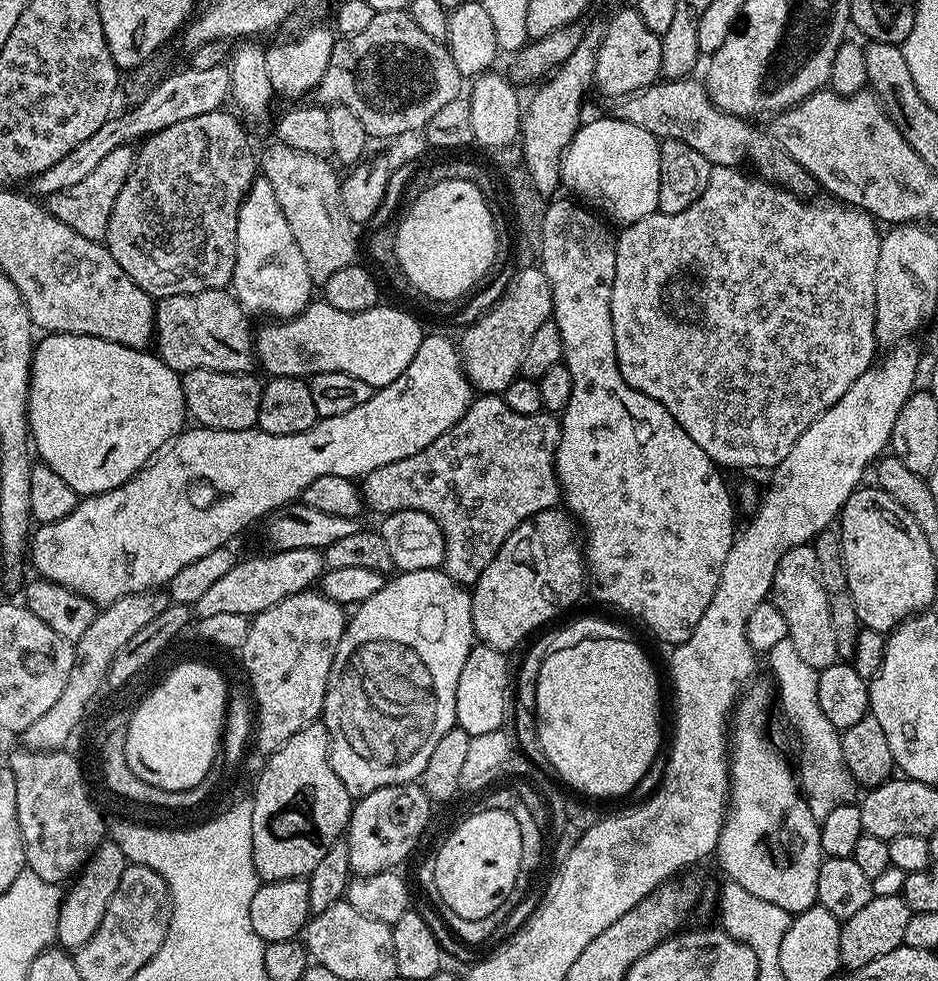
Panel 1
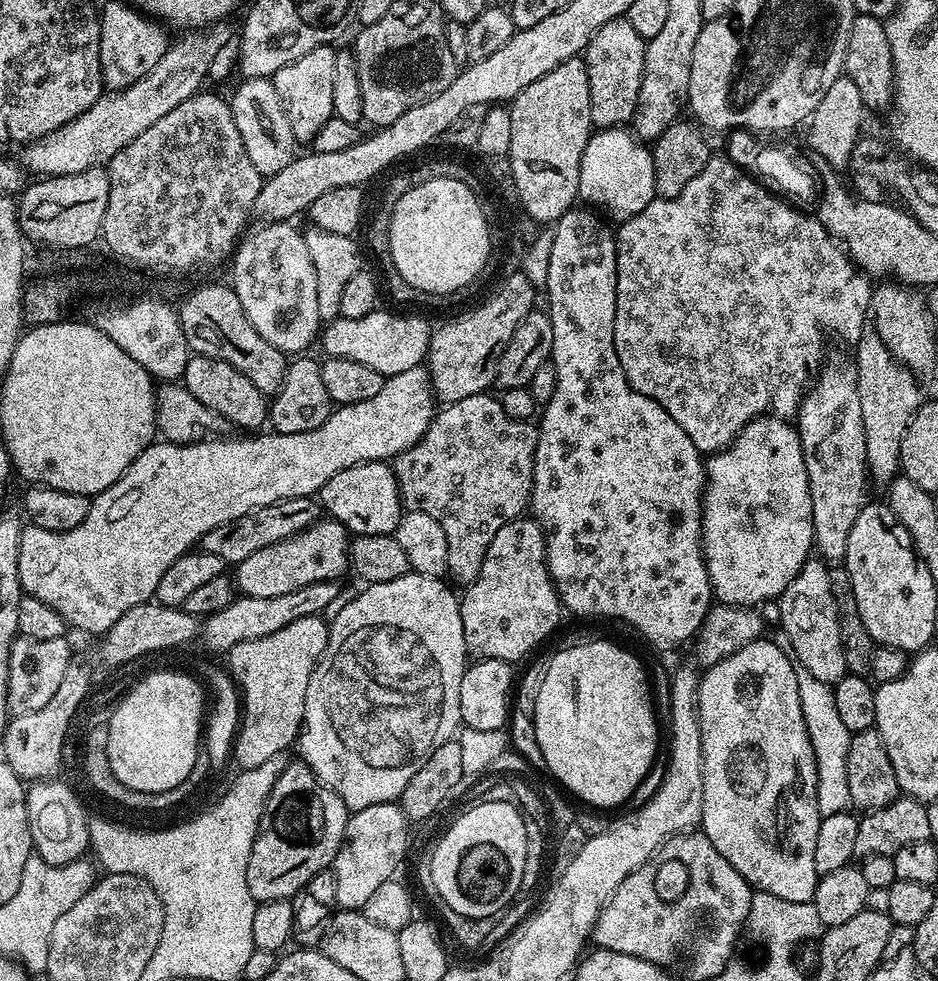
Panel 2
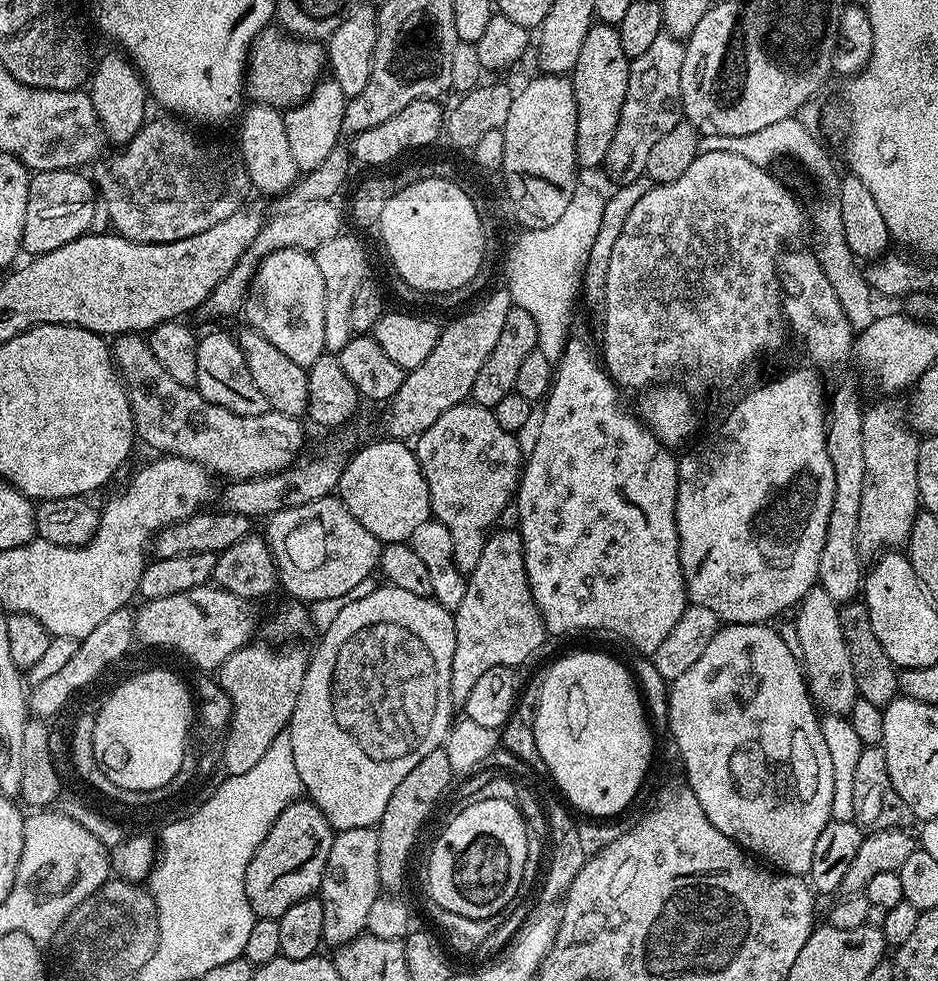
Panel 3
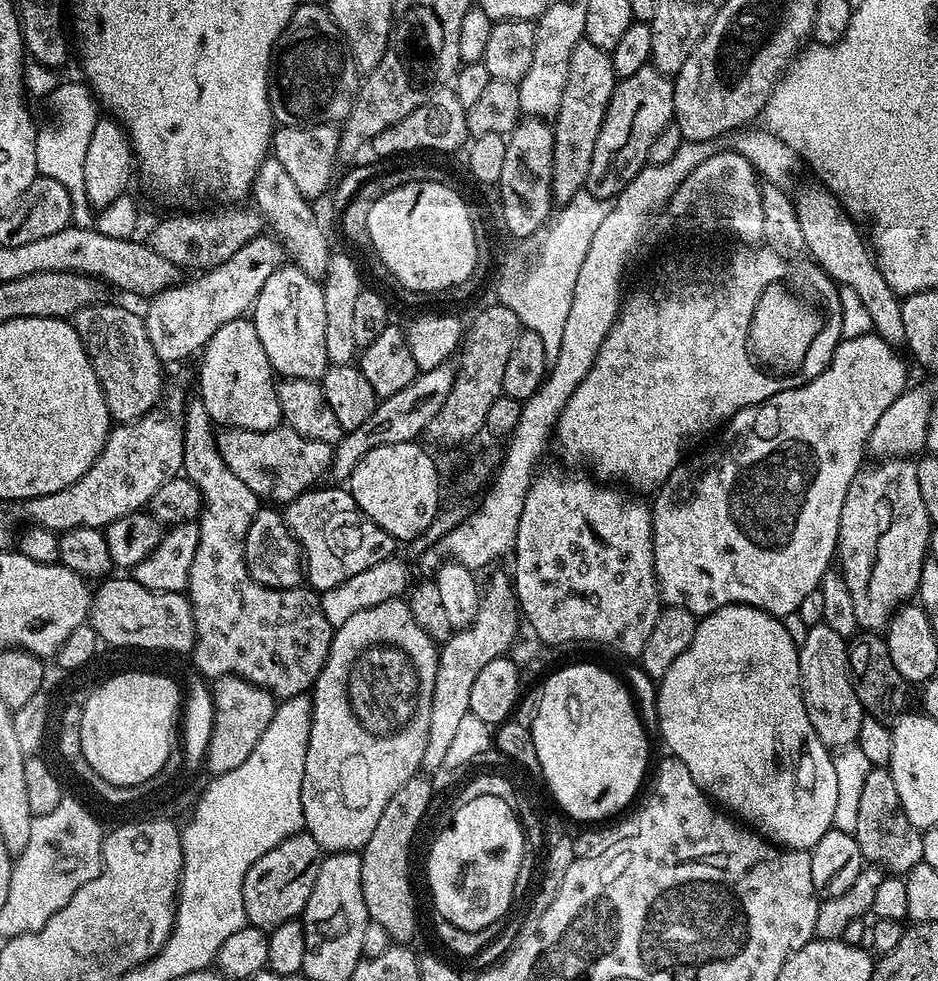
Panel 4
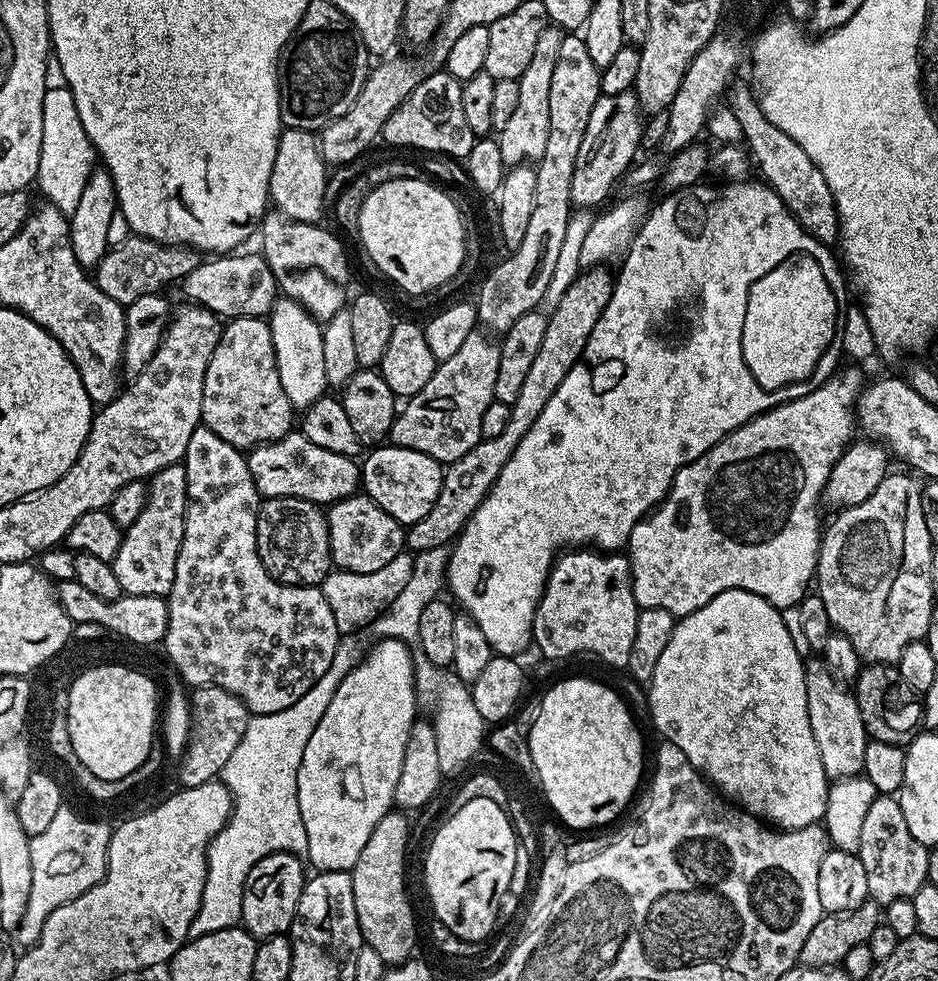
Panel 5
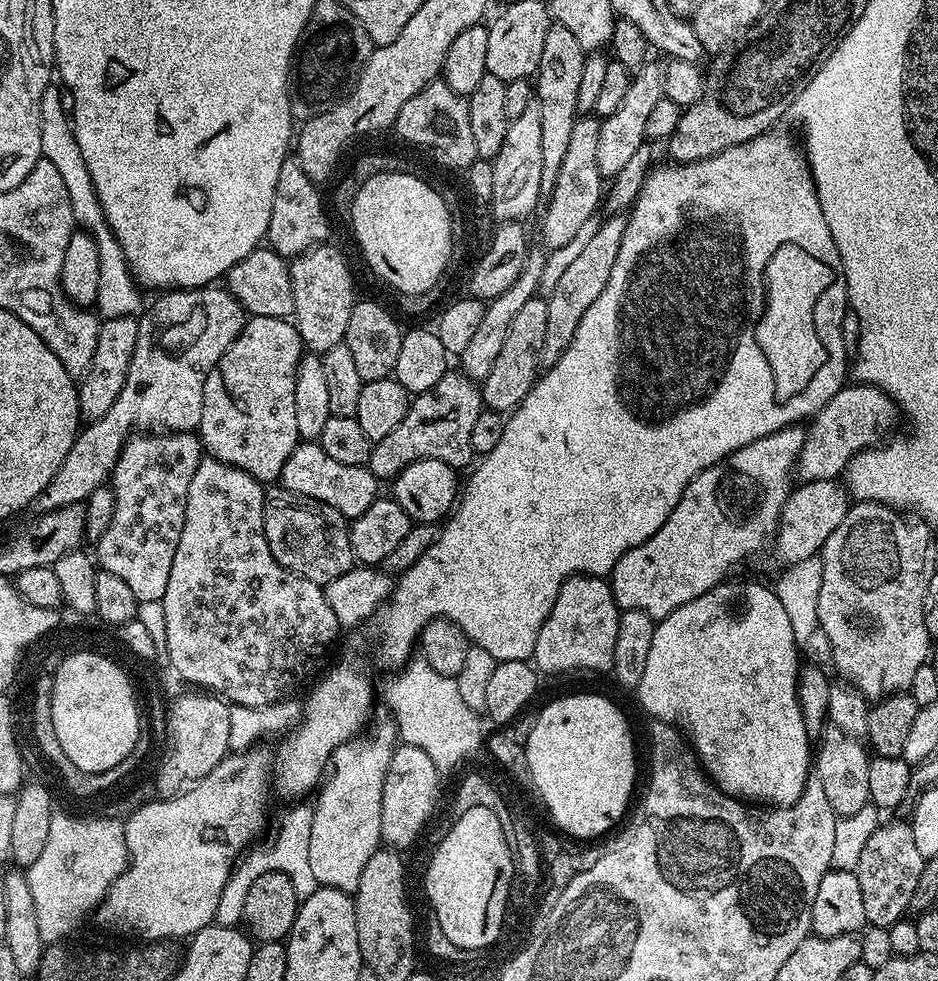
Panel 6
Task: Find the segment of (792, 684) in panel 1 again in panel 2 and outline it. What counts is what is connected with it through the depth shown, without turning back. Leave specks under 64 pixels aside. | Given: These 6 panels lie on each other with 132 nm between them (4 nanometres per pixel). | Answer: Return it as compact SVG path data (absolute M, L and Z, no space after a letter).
M781 627L775 629L776 633L771 633L771 640L790 658L794 666L794 678L798 678L798 699L802 702L802 718L806 718L806 730L810 734L810 746L814 750L814 762L816 763L816 773L818 782L816 783L816 797L818 798L818 810L821 817L839 812L849 811L852 799L850 798L850 782L846 782L846 754L850 754L850 742L852 733L846 730L842 723L842 718L838 715L838 706L834 706L833 685L826 682L818 682L806 666L802 666L802 658L794 650L794 645L790 642L790 634Z

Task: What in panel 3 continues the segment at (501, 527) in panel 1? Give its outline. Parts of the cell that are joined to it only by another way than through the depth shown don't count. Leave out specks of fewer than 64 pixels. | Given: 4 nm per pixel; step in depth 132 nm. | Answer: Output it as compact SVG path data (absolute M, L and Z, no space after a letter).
M465 402L446 410L430 430L415 437L414 451L430 490L432 516L450 530L454 562L460 572L472 572L478 566L486 533L504 507L513 503L520 482L522 453L516 437L502 430L491 408Z

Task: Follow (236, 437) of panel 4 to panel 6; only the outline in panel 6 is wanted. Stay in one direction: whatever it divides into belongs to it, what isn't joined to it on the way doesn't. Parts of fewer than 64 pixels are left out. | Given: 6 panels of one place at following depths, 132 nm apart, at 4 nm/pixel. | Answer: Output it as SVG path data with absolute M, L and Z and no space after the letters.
M316 442L297 444L295 450L290 454L290 458L286 458L286 466L282 466L279 483L285 492L297 492L314 498L318 502L326 502L326 506L334 506L334 510L341 512L349 521L356 520L358 514L364 514L366 509L381 495L380 488L382 488L381 481L376 479L376 475L367 466L362 464L345 466L343 462L330 458L330 454L326 454L326 450L322 450L319 443Z

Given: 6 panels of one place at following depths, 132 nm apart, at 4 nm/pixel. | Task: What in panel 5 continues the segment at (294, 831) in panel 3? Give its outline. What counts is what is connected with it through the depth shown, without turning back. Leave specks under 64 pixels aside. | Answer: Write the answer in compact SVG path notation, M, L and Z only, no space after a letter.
M275 852L259 860L254 870L250 870L249 882L242 894L240 924L257 941L283 936L291 929L298 910L298 898L302 898L304 889L304 868L305 861L292 852Z

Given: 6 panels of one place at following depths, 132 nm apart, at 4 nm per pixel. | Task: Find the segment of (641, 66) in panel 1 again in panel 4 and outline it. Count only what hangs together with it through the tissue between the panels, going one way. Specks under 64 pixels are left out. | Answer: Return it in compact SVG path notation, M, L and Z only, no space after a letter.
M582 39L574 46L574 54L570 54L570 74L566 74L566 90L562 90L562 106L554 118L554 166L552 167L552 203L556 206L566 205L576 194L585 191L590 174L590 166L594 162L594 146L598 142L598 130L602 130L602 122L606 118L606 110L610 106L610 98L614 94L618 77L609 53L602 51L594 42Z

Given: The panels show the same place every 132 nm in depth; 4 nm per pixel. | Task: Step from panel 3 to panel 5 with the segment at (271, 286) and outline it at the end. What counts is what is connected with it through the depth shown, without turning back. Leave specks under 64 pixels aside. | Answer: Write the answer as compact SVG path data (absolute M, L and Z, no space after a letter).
M280 298L270 313L268 325L274 338L278 382L282 382L282 390L286 390L286 398L290 398L293 409L306 409L329 391L322 355L321 321L314 319L297 300Z

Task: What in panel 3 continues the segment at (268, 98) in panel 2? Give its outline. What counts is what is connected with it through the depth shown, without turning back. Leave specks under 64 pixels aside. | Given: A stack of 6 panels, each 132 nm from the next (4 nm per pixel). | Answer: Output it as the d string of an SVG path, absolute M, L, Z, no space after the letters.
M252 102L243 109L239 120L240 149L238 149L238 155L246 166L252 188L255 191L265 192L270 196L269 198L283 196L298 179L298 169L290 150L290 142L286 139L284 112L278 108L271 108L268 104Z

